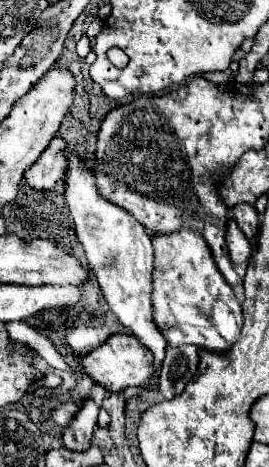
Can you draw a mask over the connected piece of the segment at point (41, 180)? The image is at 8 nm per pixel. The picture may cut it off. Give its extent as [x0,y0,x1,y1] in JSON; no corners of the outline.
[24,137,66,191]

